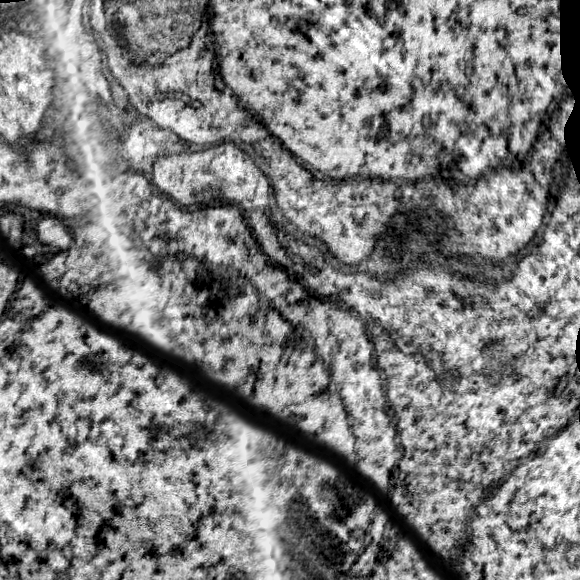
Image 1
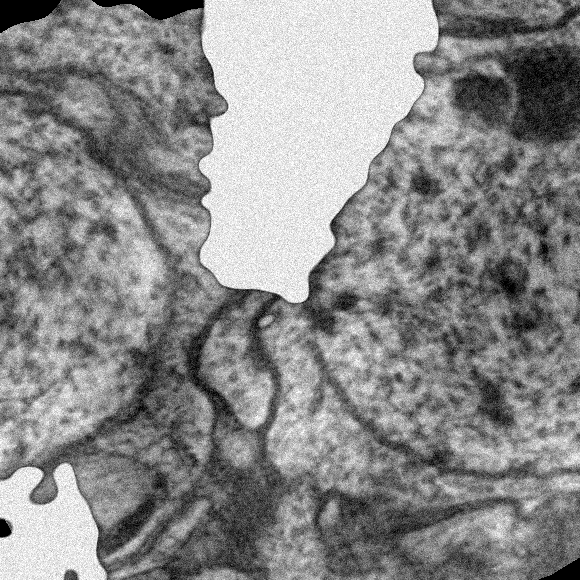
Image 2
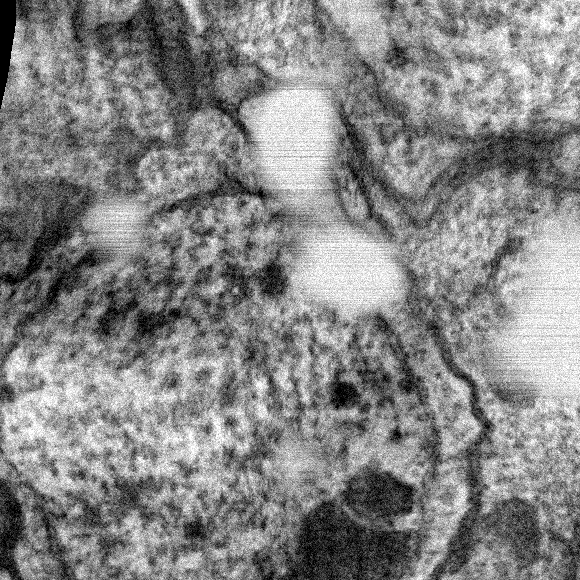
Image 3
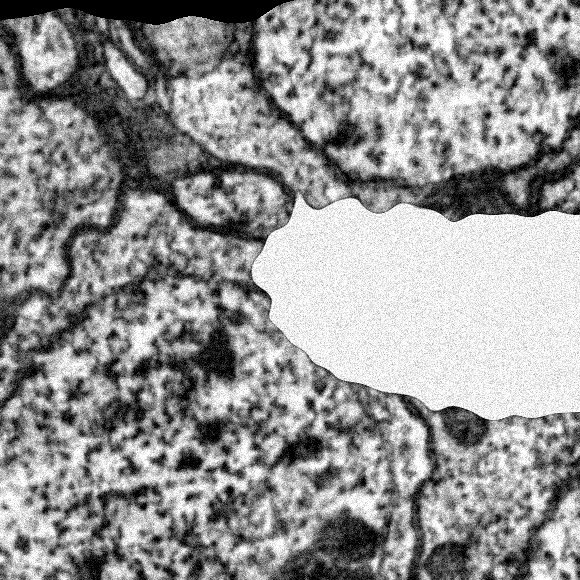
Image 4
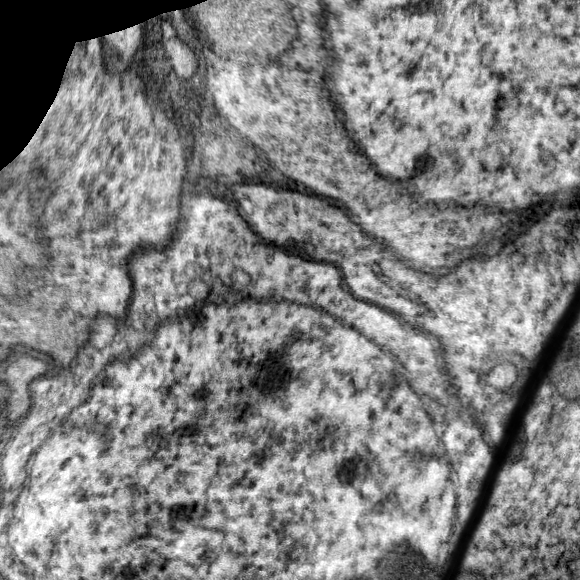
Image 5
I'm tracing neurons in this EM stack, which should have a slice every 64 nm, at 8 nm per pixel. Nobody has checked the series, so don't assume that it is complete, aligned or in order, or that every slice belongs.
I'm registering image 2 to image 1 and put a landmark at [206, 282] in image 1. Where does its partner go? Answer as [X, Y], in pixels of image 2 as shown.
[325, 317]

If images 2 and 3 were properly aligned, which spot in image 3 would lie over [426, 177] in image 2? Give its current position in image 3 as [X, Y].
[347, 402]

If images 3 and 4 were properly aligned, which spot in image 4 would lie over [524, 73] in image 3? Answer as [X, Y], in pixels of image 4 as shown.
[451, 121]

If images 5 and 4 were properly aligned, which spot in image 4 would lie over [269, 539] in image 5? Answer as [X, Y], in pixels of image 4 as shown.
[215, 519]

